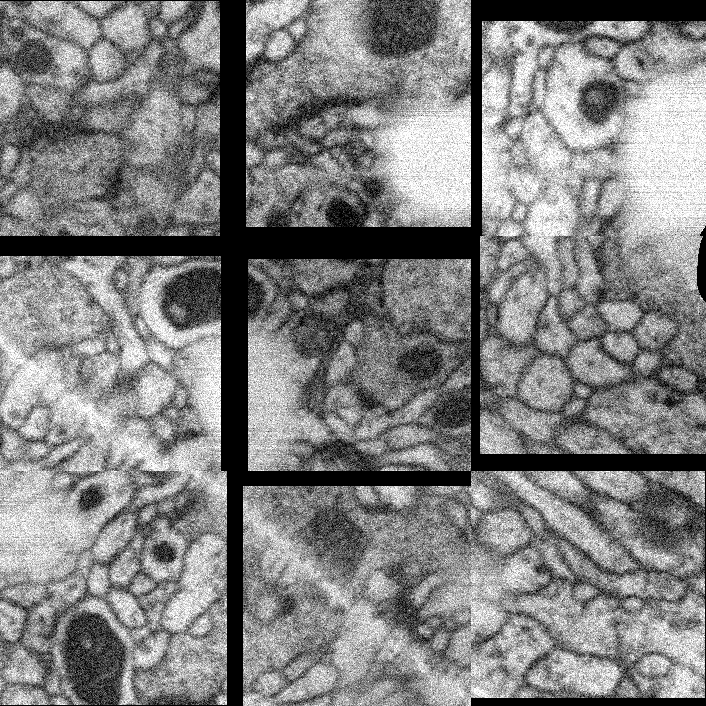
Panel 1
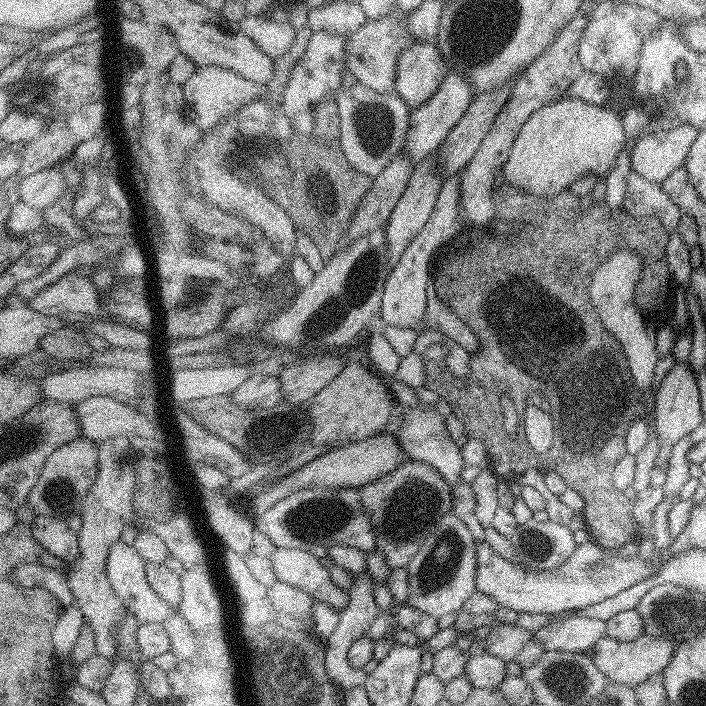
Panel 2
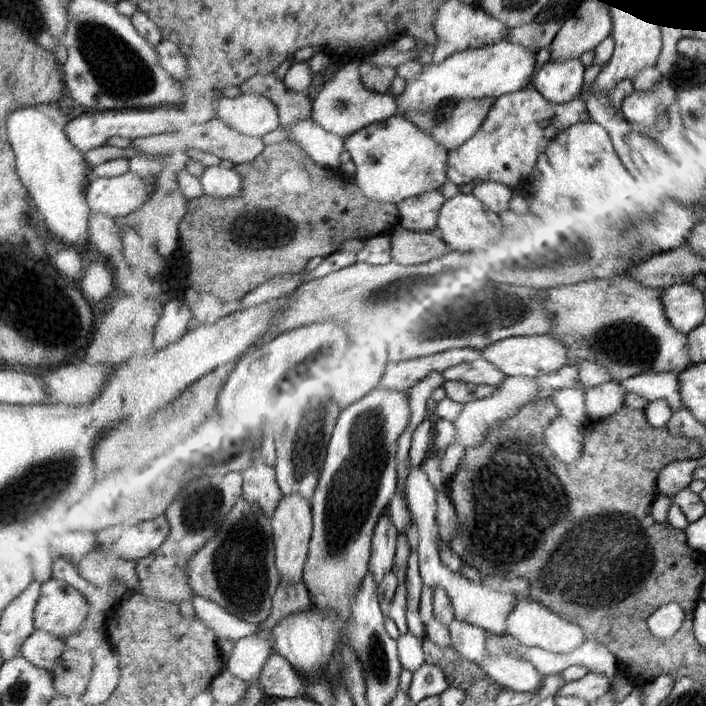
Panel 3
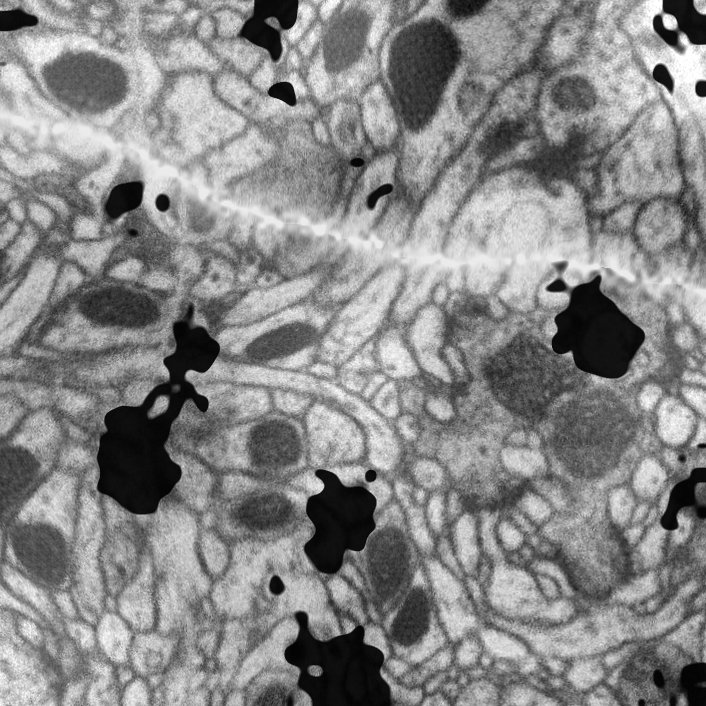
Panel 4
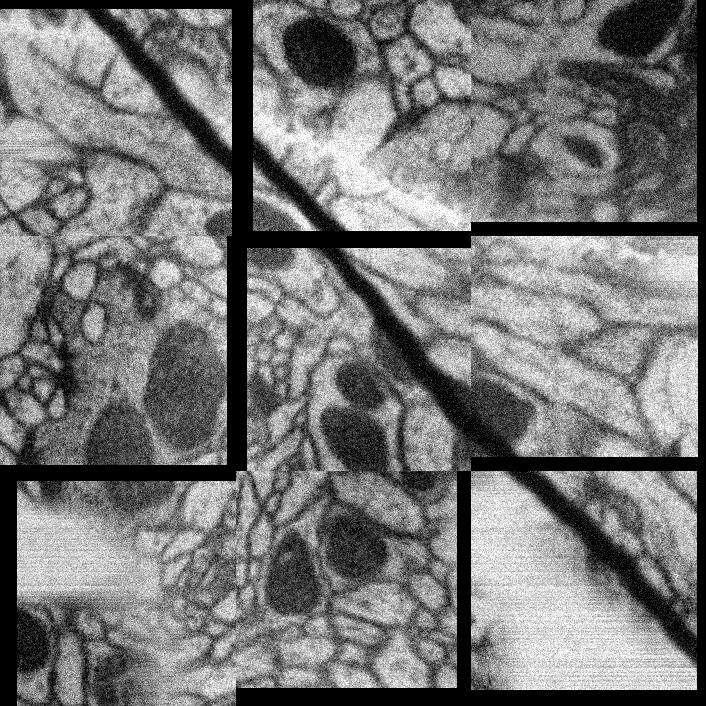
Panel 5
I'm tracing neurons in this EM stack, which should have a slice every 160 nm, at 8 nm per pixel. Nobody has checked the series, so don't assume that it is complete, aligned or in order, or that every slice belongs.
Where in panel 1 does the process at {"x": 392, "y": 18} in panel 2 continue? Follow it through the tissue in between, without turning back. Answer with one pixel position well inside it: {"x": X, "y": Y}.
{"x": 501, "y": 366}

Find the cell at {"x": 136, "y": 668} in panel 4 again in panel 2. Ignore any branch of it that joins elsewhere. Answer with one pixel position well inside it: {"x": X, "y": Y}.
{"x": 165, "y": 582}

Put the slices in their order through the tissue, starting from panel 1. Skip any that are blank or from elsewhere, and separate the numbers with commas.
1, 2, 4, 5, 3

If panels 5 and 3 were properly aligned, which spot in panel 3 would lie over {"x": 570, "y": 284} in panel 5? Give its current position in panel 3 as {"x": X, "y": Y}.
{"x": 120, "y": 361}

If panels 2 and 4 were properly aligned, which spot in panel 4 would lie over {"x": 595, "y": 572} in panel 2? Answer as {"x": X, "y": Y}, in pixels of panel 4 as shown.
{"x": 581, "y": 626}

